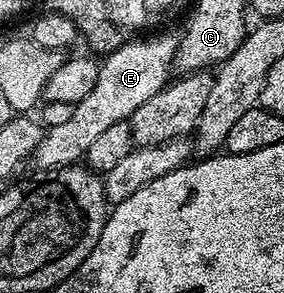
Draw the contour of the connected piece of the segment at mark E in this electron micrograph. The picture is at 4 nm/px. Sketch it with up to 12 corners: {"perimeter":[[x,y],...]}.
{"perimeter":[[179,37],[131,38],[99,63],[35,169],[67,168],[166,87]]}

